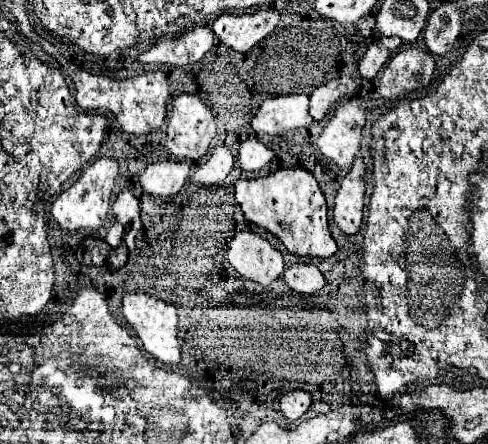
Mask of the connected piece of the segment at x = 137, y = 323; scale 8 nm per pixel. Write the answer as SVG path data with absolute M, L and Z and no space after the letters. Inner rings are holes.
M125 293L123 295L123 317L141 339L145 351L149 351L163 365L179 363L179 343L177 343L177 311L173 305L163 303L161 299L149 297L145 293Z

